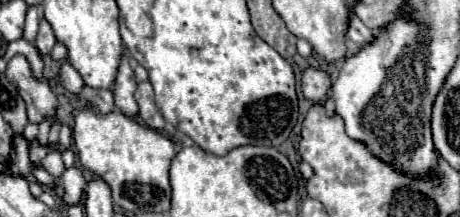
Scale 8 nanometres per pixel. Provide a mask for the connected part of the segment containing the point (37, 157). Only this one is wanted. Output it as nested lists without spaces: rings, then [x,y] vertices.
[[[32,142],[32,148],[30,148],[30,160],[32,160],[32,164],[36,164],[36,166],[40,166],[40,162],[42,162],[42,158],[48,154],[48,146],[40,146],[38,142]]]

